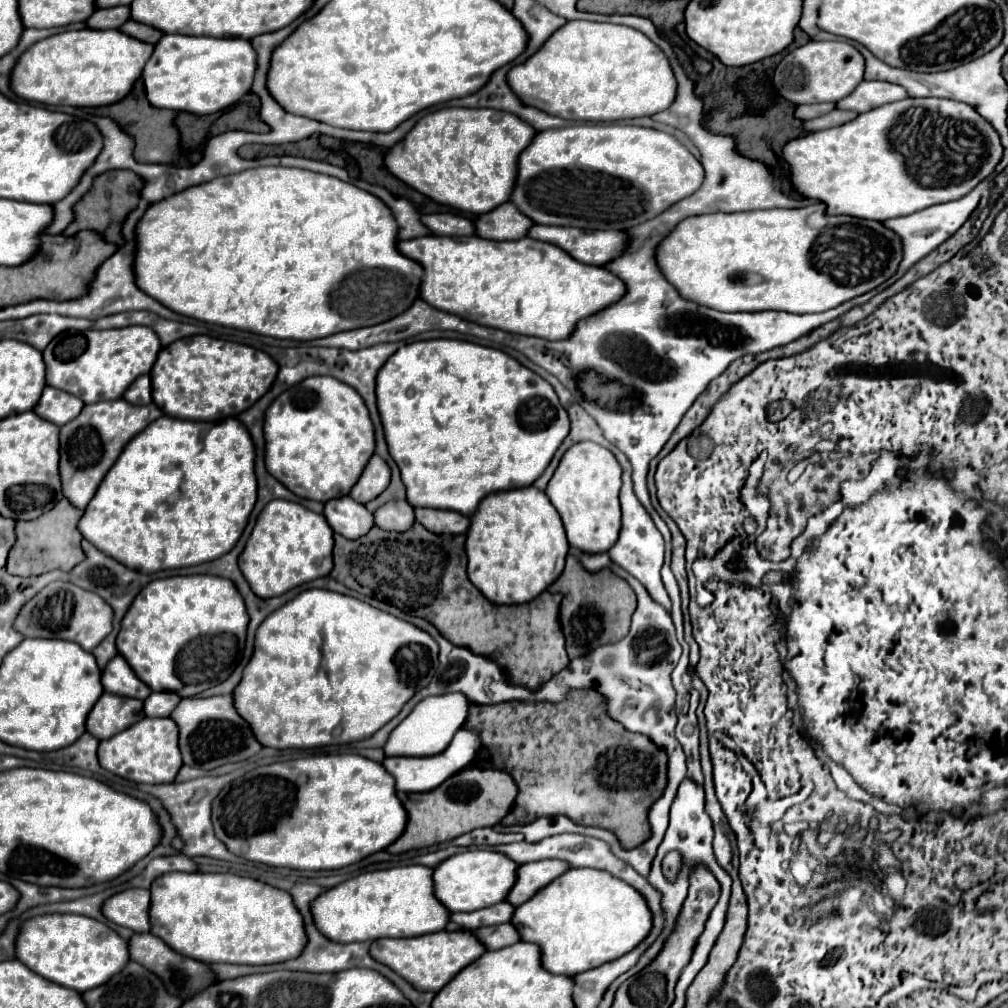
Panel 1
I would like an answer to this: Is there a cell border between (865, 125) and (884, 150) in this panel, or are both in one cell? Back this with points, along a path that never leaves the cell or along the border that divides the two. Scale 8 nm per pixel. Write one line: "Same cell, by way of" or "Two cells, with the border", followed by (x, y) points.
Same cell, by way of (877, 136)

